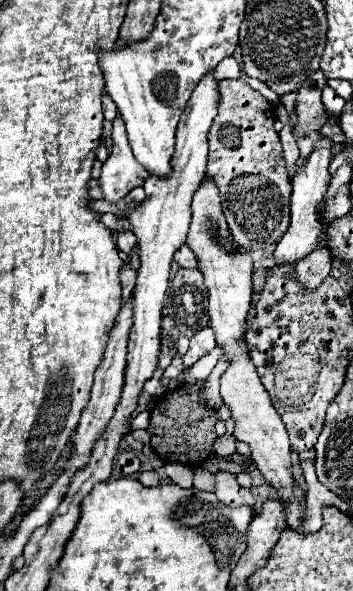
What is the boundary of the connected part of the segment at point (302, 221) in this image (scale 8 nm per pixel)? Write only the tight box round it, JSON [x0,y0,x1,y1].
[272,138,332,270]

